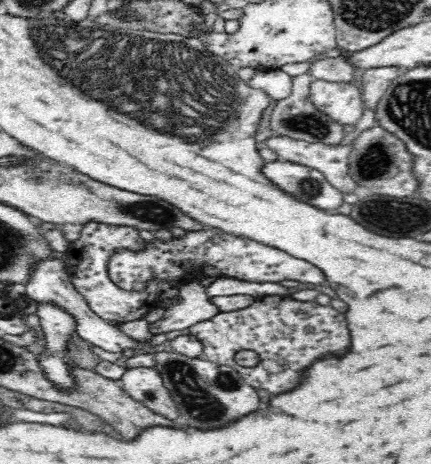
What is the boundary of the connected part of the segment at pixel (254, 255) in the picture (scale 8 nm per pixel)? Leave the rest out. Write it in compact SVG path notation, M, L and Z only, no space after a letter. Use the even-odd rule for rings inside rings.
M218 229L202 230L202 232L186 232L184 237L162 241L158 239L146 243L146 250L140 254L129 250L114 252L110 258L108 272L110 278L118 287L126 290L140 290L146 283L156 277L158 280L166 280L172 286L188 281L192 277L199 278L196 270L202 270L204 266L214 266L220 270L221 275L236 279L244 279L250 282L280 282L281 280L297 280L308 284L322 284L326 282L324 271L316 265L294 258L294 256L264 245L258 241L245 237L230 236ZM186 276L187 278L184 278Z

